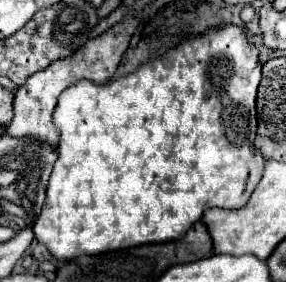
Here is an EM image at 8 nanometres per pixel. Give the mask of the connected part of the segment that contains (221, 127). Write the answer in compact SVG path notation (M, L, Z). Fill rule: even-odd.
M224 25L224 27L208 29L206 33L176 45L164 57L148 61L148 63L140 65L134 73L128 73L120 79L112 79L102 85L88 81L88 79L76 81L72 87L68 87L60 95L56 111L54 111L54 123L60 129L58 161L50 175L46 203L42 207L40 217L36 218L32 227L35 238L40 243L44 243L56 259L66 261L66 259L78 257L80 253L102 253L102 251L114 251L114 249L124 249L124 247L138 247L144 243L172 241L178 235L184 235L202 217L202 213L206 209L244 207L248 203L246 189L250 183L250 165L252 165L252 161L254 163L260 161L260 157L254 155L252 145L250 145L256 137L256 95L258 95L260 79L262 79L262 63L258 59L258 47L248 41L246 31L242 27Z

